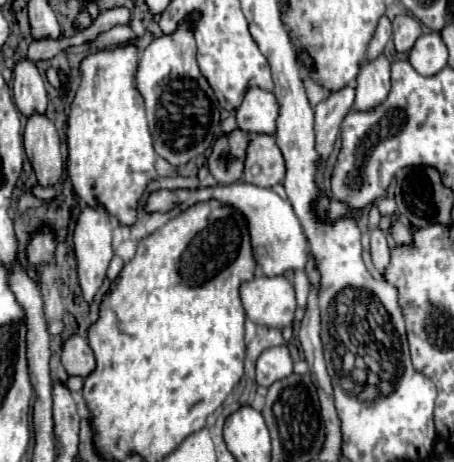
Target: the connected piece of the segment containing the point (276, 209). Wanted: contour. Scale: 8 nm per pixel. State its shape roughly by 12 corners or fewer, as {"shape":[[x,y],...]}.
{"shape":[[254,184],[154,192],[148,212],[216,198],[244,210],[260,272],[304,270],[308,238],[288,200]]}

